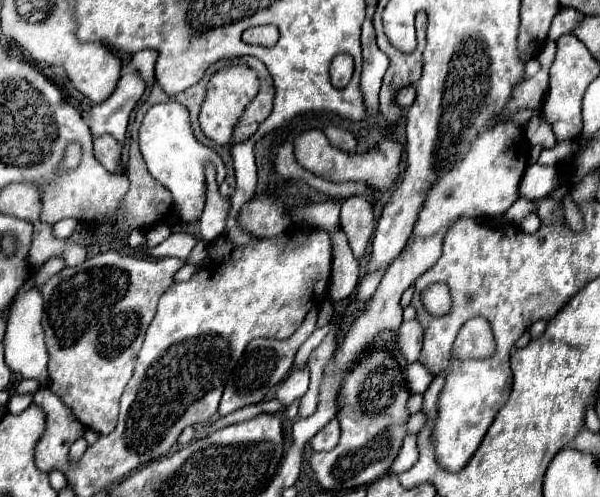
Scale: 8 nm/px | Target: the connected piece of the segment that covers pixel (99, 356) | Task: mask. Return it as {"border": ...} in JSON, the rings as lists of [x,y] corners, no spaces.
{"border":[[[199,241],[187,261],[181,259],[131,259],[127,255],[119,255],[117,251],[107,251],[107,255],[99,255],[87,259],[81,267],[63,269],[63,273],[55,275],[47,281],[41,289],[45,297],[45,311],[43,311],[43,329],[45,329],[45,345],[49,353],[49,377],[51,377],[51,391],[75,413],[75,417],[99,431],[101,435],[109,435],[117,425],[119,415],[119,399],[133,375],[135,367],[135,353],[139,353],[145,331],[155,317],[159,297],[171,287],[173,275],[185,265],[199,265],[205,257],[205,241]]]}

